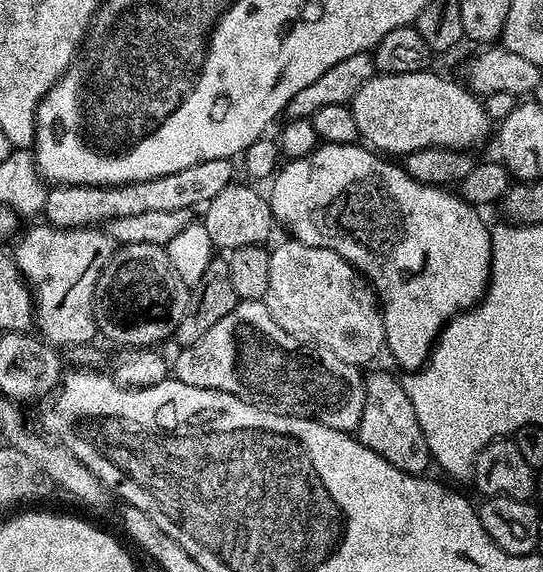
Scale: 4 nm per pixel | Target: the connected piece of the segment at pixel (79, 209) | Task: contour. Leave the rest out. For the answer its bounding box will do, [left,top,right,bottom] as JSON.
[45,159,235,229]

